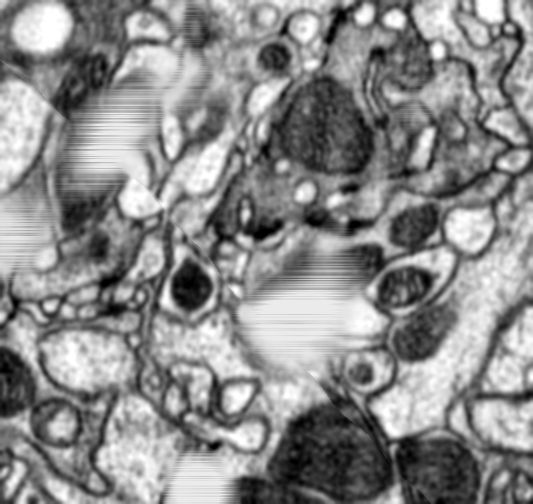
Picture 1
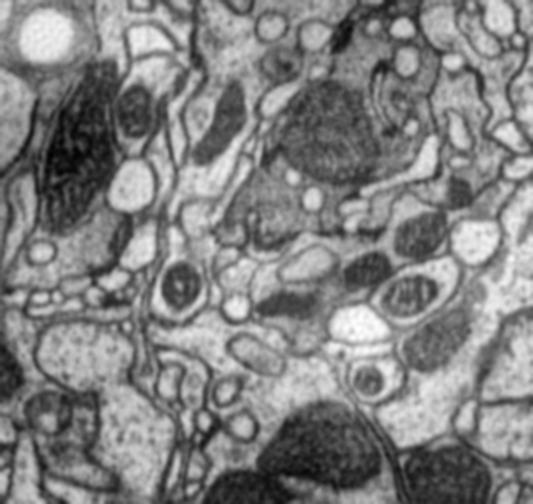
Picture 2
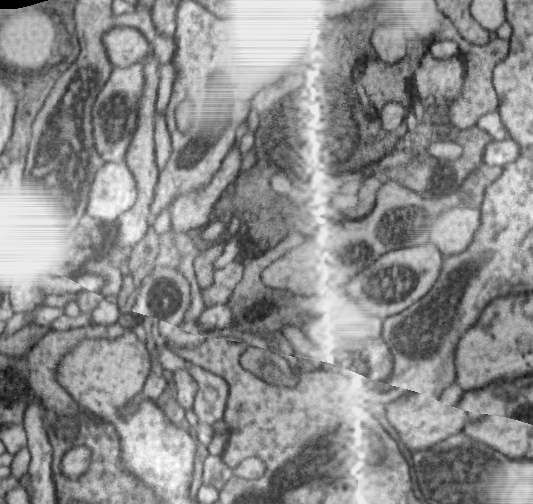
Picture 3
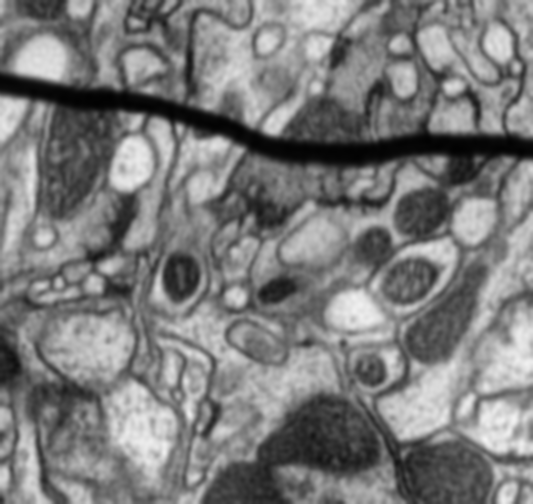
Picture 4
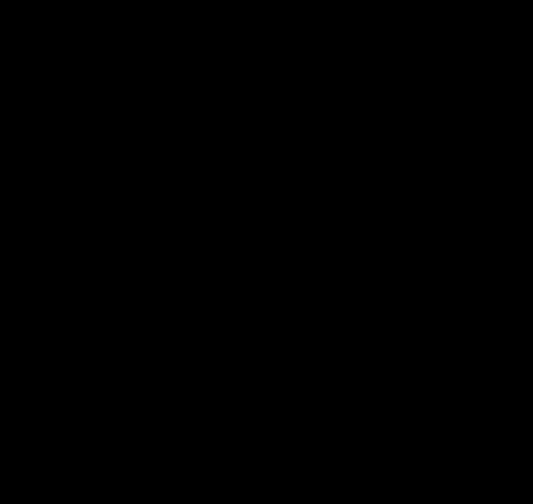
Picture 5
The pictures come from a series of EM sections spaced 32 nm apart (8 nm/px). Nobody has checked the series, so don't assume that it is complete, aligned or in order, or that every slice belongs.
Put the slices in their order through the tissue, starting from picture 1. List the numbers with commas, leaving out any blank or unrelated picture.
1, 2, 4, 3

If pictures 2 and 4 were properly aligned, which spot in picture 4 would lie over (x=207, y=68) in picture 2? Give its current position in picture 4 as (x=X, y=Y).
(x=205, y=90)

